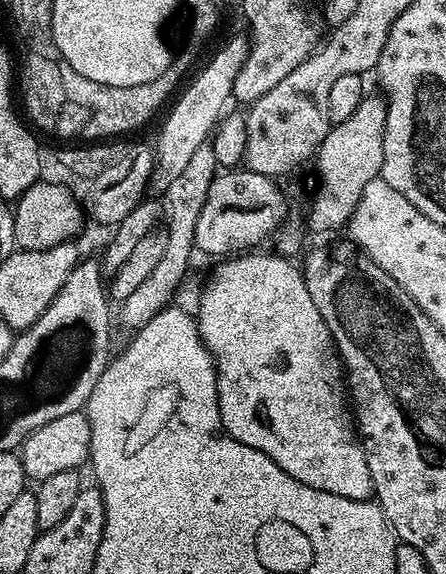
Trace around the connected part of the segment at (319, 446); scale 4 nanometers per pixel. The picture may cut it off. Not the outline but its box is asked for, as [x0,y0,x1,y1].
[198,253,374,501]

